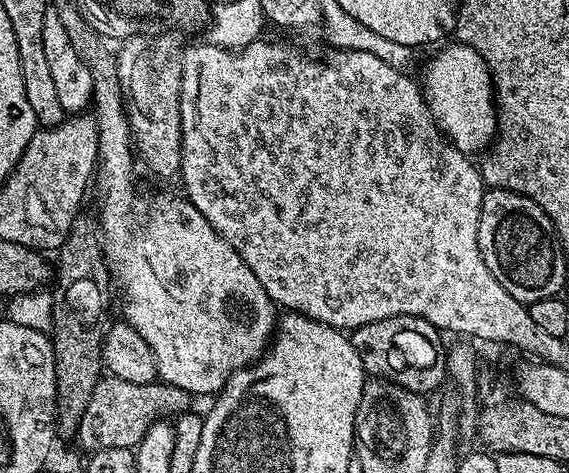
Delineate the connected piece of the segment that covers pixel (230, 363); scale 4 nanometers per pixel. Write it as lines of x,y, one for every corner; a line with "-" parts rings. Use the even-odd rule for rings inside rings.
110,51
108,52
92,52
87,53
88,69
92,71
92,99
91,103
96,104
96,112
94,111
94,119
97,124
97,158
95,179
100,179
100,185
96,188
96,196
100,199
100,216
98,215
98,231
102,237
104,260
108,266
108,270
114,277
115,283
120,283
120,288
124,291
124,312
127,323
134,326
134,330
138,330
138,334
142,334
142,338
146,338
146,346
150,346
150,350
154,350
154,358
156,359
156,375
163,383
172,384
176,388
181,388
192,393
193,396
211,396
220,391
224,384
230,379
234,373
240,368
246,368
249,364
260,359
269,347
270,341
274,336
274,329
278,324
278,308
277,305
268,297
268,292
262,286
262,282
258,282
258,278
254,274
254,270
250,270
250,266
246,266
246,262
242,262
242,258
234,250
234,246
230,246
230,242
226,242
214,230
214,226
210,226
210,222
204,217
200,211
192,205
183,195
177,196
156,196
147,204
144,200
136,197
136,176
132,173
132,160
134,164
134,145
132,143
132,131
128,125
128,115
124,113
124,94
120,91
120,83
118,82
118,74
116,73
116,58
-
234,295
236,308
228,308
224,304
226,296

